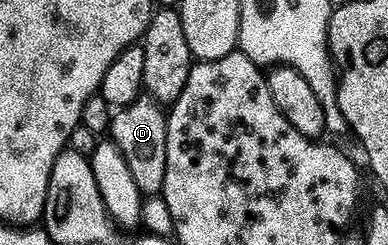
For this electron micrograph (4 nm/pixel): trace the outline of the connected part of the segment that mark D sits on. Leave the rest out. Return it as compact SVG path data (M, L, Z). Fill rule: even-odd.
M146 93L126 107L113 114L110 128L110 142L126 157L126 165L138 185L141 196L159 196L164 189L166 177L166 125L168 117L165 108Z

